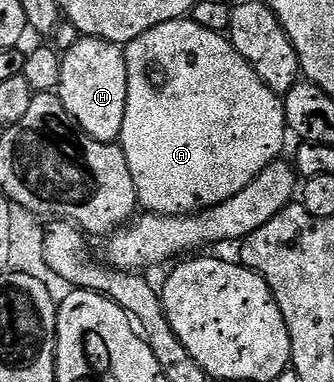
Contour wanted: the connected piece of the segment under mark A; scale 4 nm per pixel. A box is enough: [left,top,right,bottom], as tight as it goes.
[118,17,289,215]

